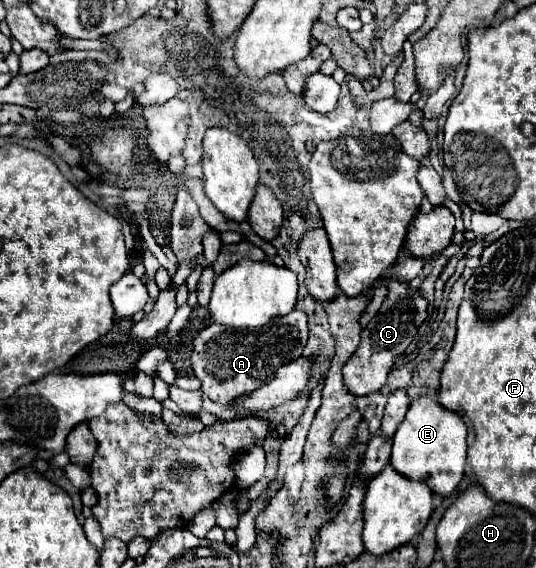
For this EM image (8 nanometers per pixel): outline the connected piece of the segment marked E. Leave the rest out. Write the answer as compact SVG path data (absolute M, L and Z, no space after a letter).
M432 397L412 399L404 421L394 435L390 465L396 473L412 481L424 481L432 493L450 497L462 481L466 467L466 425Z

